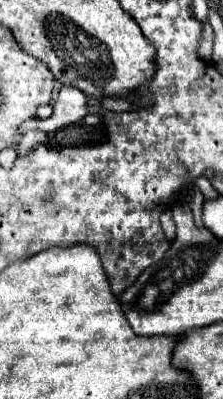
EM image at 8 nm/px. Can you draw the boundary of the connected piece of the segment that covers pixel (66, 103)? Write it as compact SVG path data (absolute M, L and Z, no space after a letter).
M63 86L57 94L57 100L53 104L53 116L47 120L39 120L32 124L32 121L25 121L19 128L19 134L24 134L30 129L39 129L43 132L55 132L59 128L65 128L73 122L83 120L89 114L87 96L81 94L81 90L73 86Z

